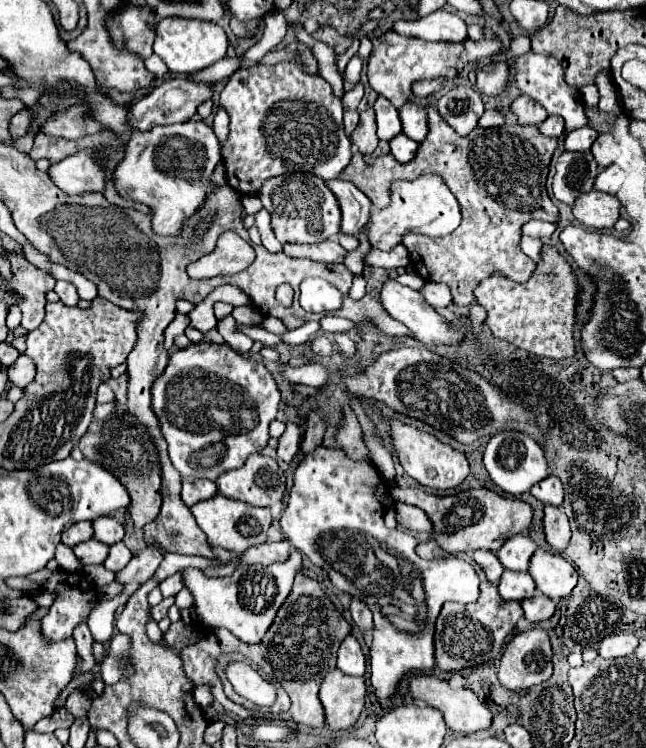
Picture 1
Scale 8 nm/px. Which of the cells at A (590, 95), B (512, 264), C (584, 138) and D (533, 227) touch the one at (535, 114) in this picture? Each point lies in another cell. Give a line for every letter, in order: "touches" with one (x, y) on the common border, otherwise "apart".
A: apart
B: touches (528, 124)
C: apart
D: apart

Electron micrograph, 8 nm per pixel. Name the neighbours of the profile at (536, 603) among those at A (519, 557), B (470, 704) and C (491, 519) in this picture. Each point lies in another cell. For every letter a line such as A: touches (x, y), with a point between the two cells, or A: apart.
A: apart
B: apart
C: apart

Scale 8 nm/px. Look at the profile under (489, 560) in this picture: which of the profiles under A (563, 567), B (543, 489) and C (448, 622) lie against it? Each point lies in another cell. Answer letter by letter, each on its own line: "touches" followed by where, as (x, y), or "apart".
A: apart
B: apart
C: touches (488, 579)

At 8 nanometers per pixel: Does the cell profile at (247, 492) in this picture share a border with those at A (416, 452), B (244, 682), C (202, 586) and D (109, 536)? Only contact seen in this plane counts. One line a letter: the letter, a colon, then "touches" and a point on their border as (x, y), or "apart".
A: apart
B: apart
C: apart
D: apart

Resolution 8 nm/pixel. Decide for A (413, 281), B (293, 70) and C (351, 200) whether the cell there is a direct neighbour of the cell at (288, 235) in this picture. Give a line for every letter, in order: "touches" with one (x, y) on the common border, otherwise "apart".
A: apart
B: touches (289, 172)
C: touches (337, 203)

